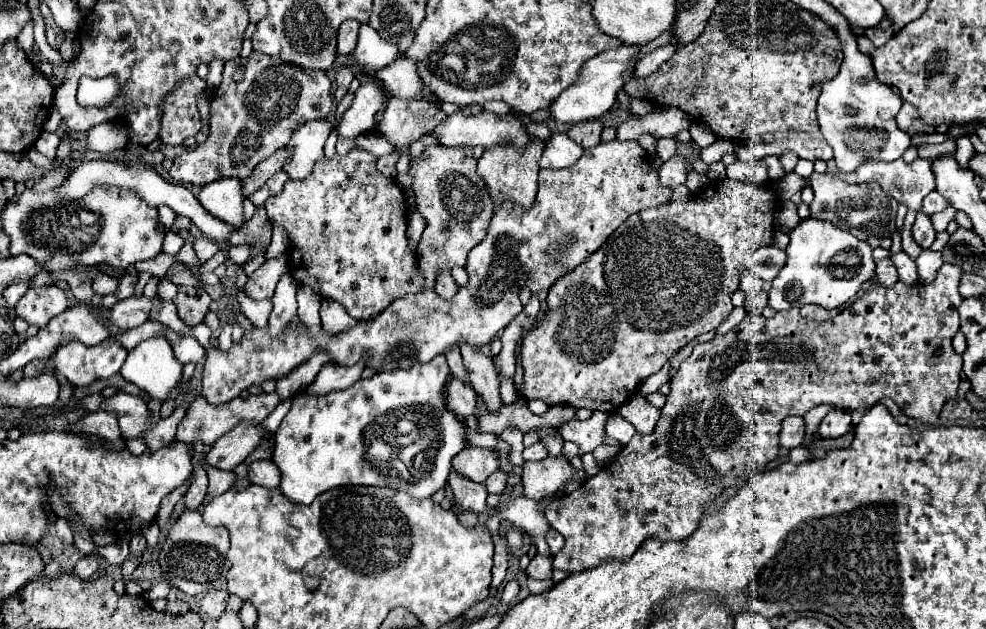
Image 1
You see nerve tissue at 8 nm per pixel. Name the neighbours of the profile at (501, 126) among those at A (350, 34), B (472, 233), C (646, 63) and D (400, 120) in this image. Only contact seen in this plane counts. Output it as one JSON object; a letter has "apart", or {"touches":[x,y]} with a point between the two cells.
{"A":"apart","B":{"touches":[455,146]},"C":"apart","D":{"touches":[438,124]}}

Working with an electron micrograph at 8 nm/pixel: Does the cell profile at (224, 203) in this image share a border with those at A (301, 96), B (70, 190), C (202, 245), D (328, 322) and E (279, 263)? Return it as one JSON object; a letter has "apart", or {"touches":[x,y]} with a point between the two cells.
{"A":{"touches":[222,178]},"B":{"touches":[213,215]},"C":"apart","D":"apart","E":"apart"}

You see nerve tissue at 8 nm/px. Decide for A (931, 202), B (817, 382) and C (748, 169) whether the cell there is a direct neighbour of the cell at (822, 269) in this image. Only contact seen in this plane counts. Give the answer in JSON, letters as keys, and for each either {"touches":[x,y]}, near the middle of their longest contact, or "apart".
{"A":"apart","B":{"touches":[787,308]},"C":"apart"}

